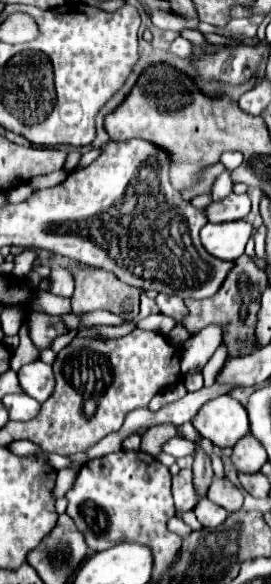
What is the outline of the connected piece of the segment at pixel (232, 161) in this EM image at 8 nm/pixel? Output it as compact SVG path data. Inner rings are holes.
M224 152L222 158L220 158L220 162L222 162L226 168L234 170L234 168L238 168L238 166L242 164L242 154L240 154L240 152Z

